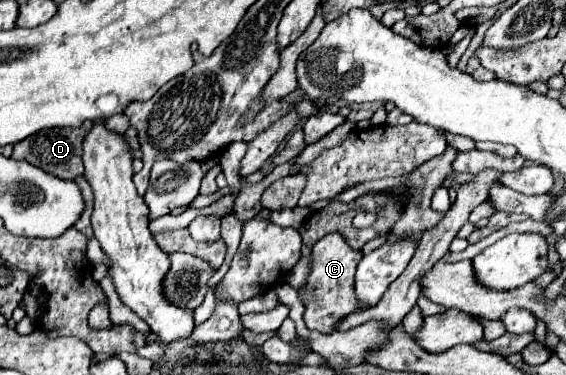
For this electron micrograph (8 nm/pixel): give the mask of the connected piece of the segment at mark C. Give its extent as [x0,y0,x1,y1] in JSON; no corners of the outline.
[303,233,361,333]

